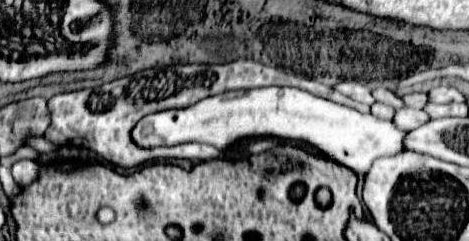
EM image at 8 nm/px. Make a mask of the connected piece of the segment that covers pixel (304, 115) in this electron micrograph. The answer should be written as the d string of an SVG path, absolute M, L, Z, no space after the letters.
M261 87L251 91L229 91L207 97L185 109L153 113L151 119L143 118L136 124L131 137L142 148L173 147L189 141L201 141L221 151L235 141L249 137L307 141L329 159L353 169L357 175L363 175L371 169L375 159L403 153L403 137L407 137L407 131L395 127L393 121L377 119L371 113L359 113L295 87Z

